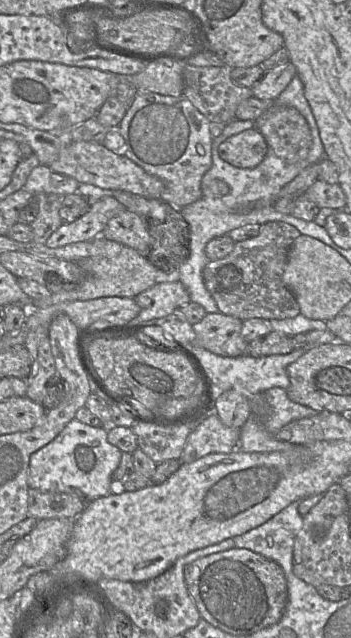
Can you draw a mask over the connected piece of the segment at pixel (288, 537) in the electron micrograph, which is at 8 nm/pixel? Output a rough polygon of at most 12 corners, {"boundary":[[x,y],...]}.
{"boundary":[[296,500],[262,525],[233,537],[293,573],[303,517]]}

